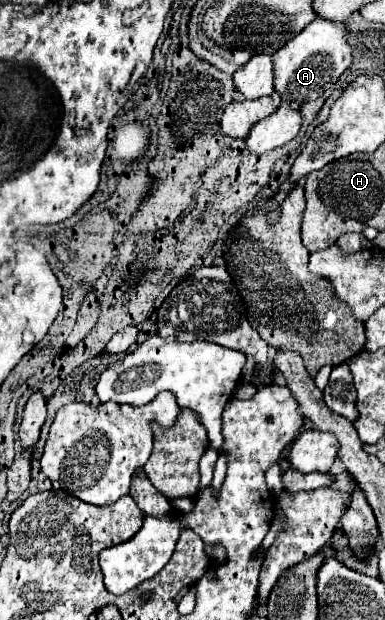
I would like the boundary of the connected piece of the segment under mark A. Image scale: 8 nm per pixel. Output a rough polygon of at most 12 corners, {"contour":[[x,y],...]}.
{"contour":[[315,18],[271,56],[293,108],[351,64],[343,22]]}

